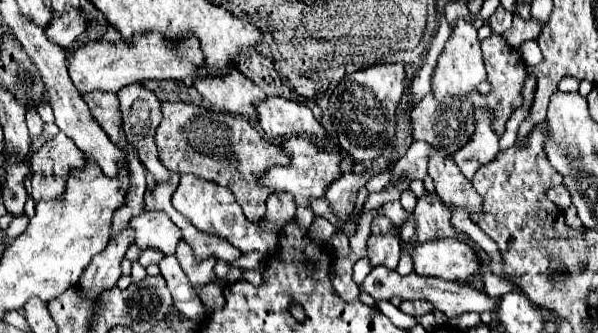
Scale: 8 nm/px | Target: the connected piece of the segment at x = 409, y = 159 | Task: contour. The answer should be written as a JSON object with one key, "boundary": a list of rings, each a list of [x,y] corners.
{"boundary":[[[414,142],[408,152],[396,162],[394,170],[392,170],[392,178],[390,180],[400,180],[404,176],[408,178],[416,178],[418,180],[423,180],[428,174],[428,154],[430,154],[430,146],[426,142]]]}

